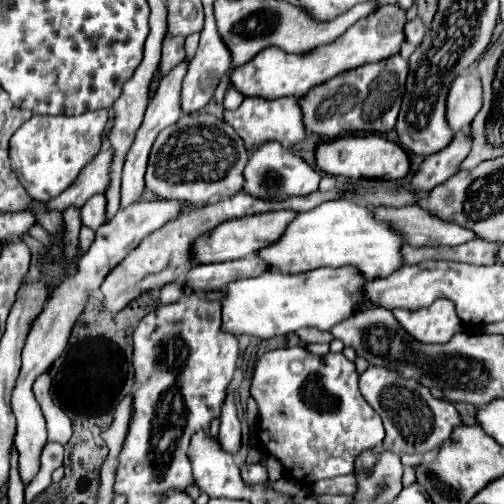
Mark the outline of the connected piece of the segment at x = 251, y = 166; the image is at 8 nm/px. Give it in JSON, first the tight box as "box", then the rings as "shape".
{"box":[244,144,320,202],"shape":[[[264,144],[264,148],[256,148],[256,152],[250,154],[250,160],[244,170],[244,180],[244,194],[268,202],[284,202],[290,196],[308,196],[316,192],[320,184],[320,174],[310,168],[300,156],[282,148],[280,144]]]}

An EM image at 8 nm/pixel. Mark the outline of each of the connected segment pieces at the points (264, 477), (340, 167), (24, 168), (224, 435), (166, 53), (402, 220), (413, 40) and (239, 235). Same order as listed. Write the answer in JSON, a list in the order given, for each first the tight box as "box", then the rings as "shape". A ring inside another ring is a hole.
[{"box":[242,464,270,484],"shape":[[[244,464],[242,466],[242,478],[246,484],[270,484],[268,470],[262,464]]]},{"box":[318,134,410,180],"shape":[[[380,134],[370,136],[346,136],[318,146],[318,168],[330,176],[344,176],[350,180],[402,180],[410,172],[410,156],[396,142],[386,140]]]},{"box":[10,110,110,202],"shape":[[[92,110],[80,116],[32,116],[16,130],[10,138],[12,168],[34,200],[48,202],[72,184],[80,168],[100,150],[102,132],[110,120],[108,116],[108,110]]]},{"box":[220,388,240,454],"shape":[[[228,388],[226,400],[222,404],[222,422],[220,422],[220,444],[226,452],[236,454],[240,450],[240,420],[236,416],[236,404],[234,404],[234,390]]]},{"box":[160,36,184,78],"shape":[[[164,36],[162,40],[162,58],[160,58],[160,78],[166,76],[174,66],[184,60],[184,38],[182,36]]]},{"box":[374,206,478,246],"shape":[[[420,206],[404,208],[374,208],[376,218],[388,222],[404,236],[406,244],[412,246],[460,246],[478,236],[454,222],[440,220]]]},{"box":[406,16,426,46],"shape":[[[418,16],[406,24],[406,40],[408,40],[410,44],[418,46],[420,40],[424,38],[424,34],[426,34],[426,26],[424,26],[424,22],[422,22]]]},{"box":[194,210,296,264],"shape":[[[276,210],[276,212],[264,212],[254,216],[244,216],[236,220],[228,220],[220,226],[216,226],[208,236],[196,240],[194,244],[194,262],[200,264],[212,264],[212,262],[228,262],[228,260],[240,260],[244,256],[256,254],[262,248],[274,244],[284,234],[286,226],[296,218],[294,210]]]}]

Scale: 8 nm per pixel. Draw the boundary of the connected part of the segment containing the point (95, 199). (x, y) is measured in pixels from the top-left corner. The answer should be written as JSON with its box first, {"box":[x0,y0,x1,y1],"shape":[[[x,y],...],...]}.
{"box":[80,194,106,230],"shape":[[[102,194],[92,196],[82,208],[80,208],[82,224],[90,230],[98,230],[106,220],[106,198]]]}

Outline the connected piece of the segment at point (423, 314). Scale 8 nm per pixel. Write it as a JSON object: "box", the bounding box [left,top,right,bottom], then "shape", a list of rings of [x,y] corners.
{"box":[392,298,462,344],"shape":[[[444,298],[436,300],[428,308],[420,310],[396,308],[392,314],[396,316],[396,320],[400,320],[400,326],[410,336],[416,336],[416,340],[426,344],[444,344],[444,340],[450,340],[456,332],[462,330],[462,322],[456,316],[454,304]]]}

